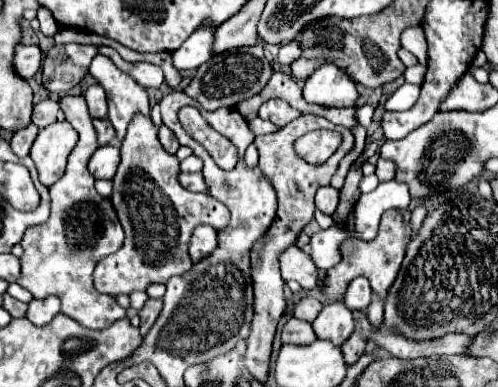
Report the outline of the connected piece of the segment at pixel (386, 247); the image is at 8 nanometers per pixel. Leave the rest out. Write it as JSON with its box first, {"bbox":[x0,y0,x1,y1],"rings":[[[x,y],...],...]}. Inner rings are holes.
{"bbox":[323,210,411,300],"rings":[[[399,210],[385,212],[385,216],[381,218],[379,234],[377,234],[375,240],[371,240],[371,242],[349,240],[349,244],[343,244],[343,250],[341,250],[343,260],[341,260],[341,264],[333,266],[327,272],[327,284],[325,284],[323,292],[333,300],[341,300],[345,290],[347,290],[347,284],[357,276],[365,276],[365,278],[369,278],[373,292],[377,292],[381,298],[385,298],[387,290],[391,288],[391,284],[393,284],[393,280],[395,280],[395,276],[401,268],[409,236],[411,236],[411,226],[403,224],[403,218],[401,218]]]}

